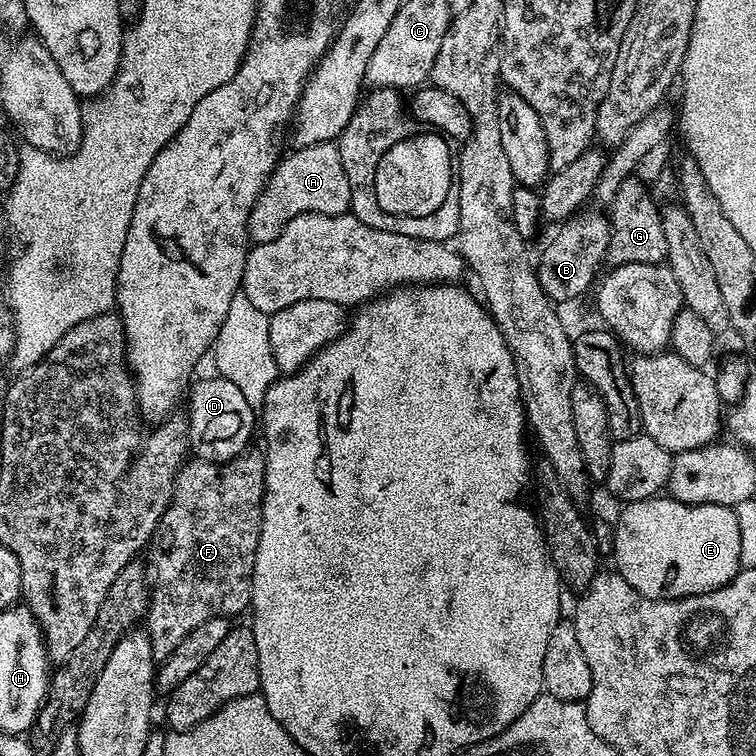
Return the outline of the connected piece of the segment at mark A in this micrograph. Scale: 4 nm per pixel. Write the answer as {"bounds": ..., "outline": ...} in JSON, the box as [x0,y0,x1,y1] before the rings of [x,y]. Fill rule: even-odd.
{"bounds":[248,142,351,245],"outline":[[[329,142],[296,148],[277,163],[258,202],[254,202],[248,219],[248,238],[253,245],[274,242],[274,238],[286,230],[286,222],[302,214],[342,216],[351,206],[350,178],[346,178],[339,147]]]}

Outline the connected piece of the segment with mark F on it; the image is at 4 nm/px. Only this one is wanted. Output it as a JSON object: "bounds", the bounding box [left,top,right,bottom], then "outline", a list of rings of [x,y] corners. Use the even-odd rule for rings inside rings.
{"bounds":[146,450,265,662],"outline":[[[260,450],[243,452],[224,464],[192,458],[180,469],[172,500],[164,512],[164,519],[156,527],[156,535],[150,541],[150,572],[154,583],[150,588],[146,631],[152,657],[157,662],[170,658],[170,654],[174,654],[174,646],[178,646],[178,642],[182,642],[182,638],[186,638],[194,626],[202,626],[202,622],[210,622],[210,618],[236,618],[239,612],[249,611],[254,558],[262,530],[265,474],[264,452]]]}

